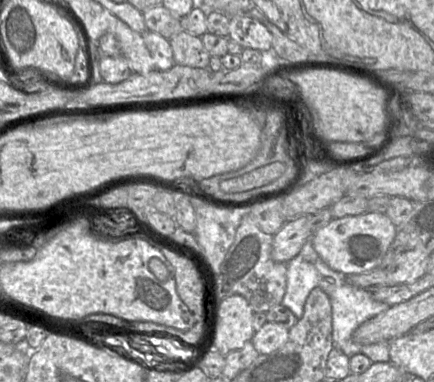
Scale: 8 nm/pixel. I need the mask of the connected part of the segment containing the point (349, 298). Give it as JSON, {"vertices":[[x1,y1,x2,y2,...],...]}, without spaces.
{"vertices":[[311,238,303,245,297,256,287,263,287,282,281,304,287,307,299,320,304,312,305,301,314,288,322,289,330,299,332,309,332,340,336,348,347,356,355,353,366,355,372,362,389,362,389,342,359,345,352,340,356,328,368,319,387,310,390,305,375,300,371,292,348,282,346,275,330,268,315,251]]}

